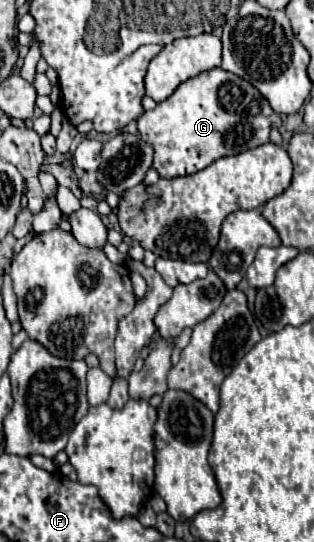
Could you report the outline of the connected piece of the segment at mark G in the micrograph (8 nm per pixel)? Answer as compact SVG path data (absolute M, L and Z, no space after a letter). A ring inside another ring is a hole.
M216 67L180 83L168 99L144 111L138 119L138 131L154 147L152 167L160 177L170 179L196 173L220 157L264 145L272 129L270 119L278 119L278 115L254 85Z

